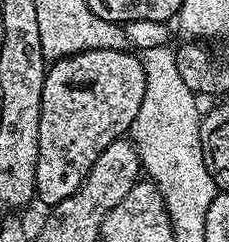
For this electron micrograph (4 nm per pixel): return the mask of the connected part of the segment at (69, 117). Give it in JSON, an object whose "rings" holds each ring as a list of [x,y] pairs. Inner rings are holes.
{"rings":[[[127,48],[124,50],[81,51],[79,54],[69,55],[66,58],[52,61],[48,65],[47,75],[45,76],[45,88],[41,88],[41,120],[39,121],[37,176],[35,177],[35,192],[38,201],[41,200],[44,202],[44,207],[50,208],[61,200],[73,196],[73,192],[77,192],[77,188],[81,188],[85,176],[89,176],[89,168],[93,168],[97,156],[101,156],[101,152],[105,152],[105,148],[109,148],[109,144],[113,144],[118,138],[124,137],[130,131],[134,117],[137,116],[138,108],[141,107],[141,100],[144,99],[145,86],[145,68],[143,67],[140,55]]]}

